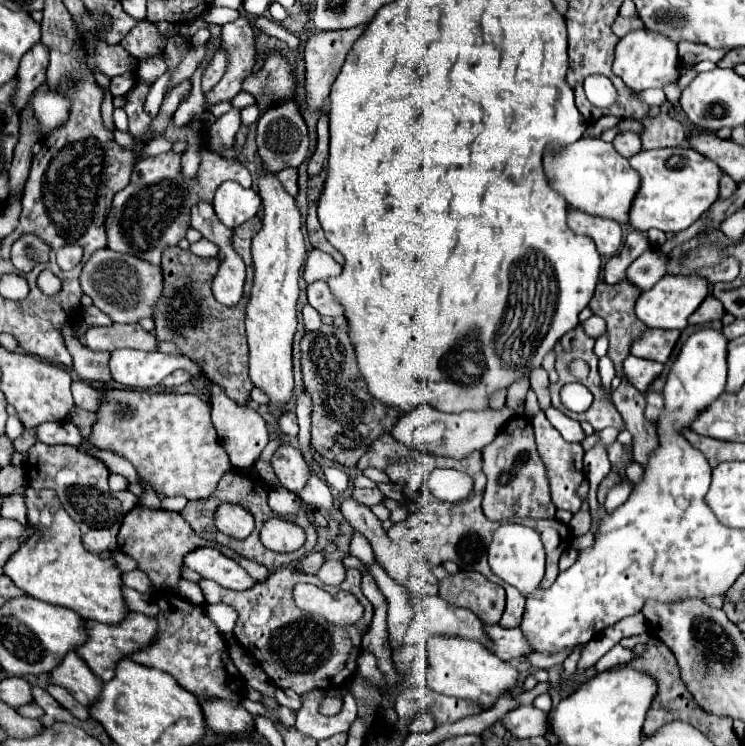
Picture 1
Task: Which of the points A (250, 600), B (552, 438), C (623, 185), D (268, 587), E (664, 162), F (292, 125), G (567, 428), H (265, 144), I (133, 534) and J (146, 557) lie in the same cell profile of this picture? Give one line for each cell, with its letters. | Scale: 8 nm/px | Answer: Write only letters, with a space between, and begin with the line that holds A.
A D
B
C
E
F H
G
I J

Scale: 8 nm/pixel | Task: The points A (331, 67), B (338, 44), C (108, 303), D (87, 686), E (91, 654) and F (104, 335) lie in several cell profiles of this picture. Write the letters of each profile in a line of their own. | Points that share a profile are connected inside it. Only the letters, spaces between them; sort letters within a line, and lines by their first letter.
A B
C
D
E
F

